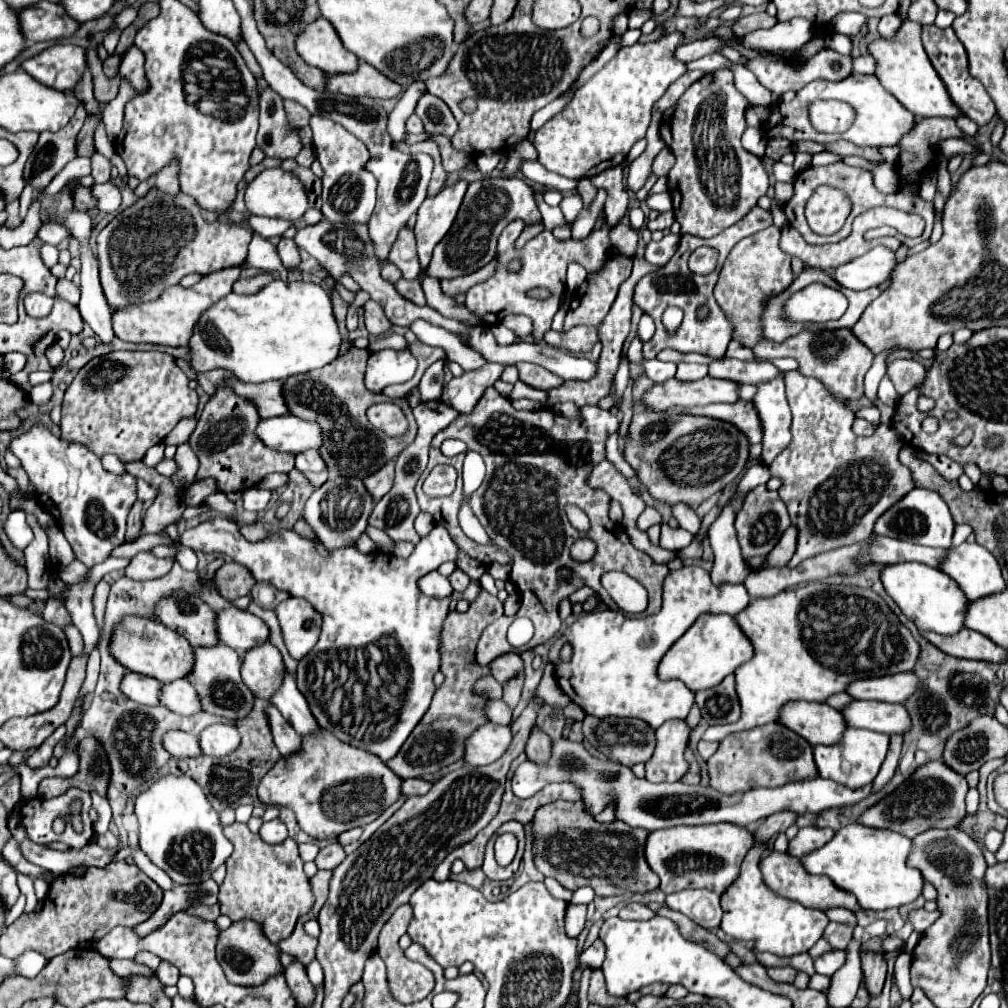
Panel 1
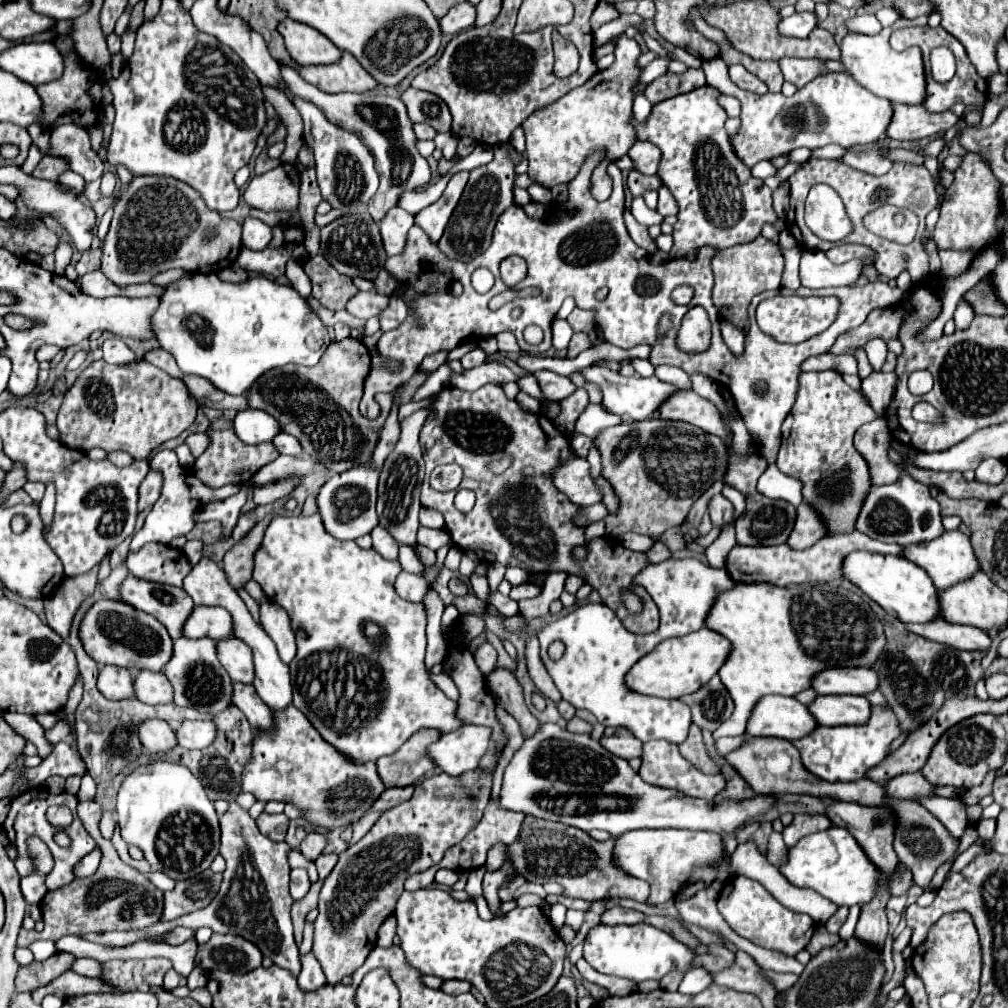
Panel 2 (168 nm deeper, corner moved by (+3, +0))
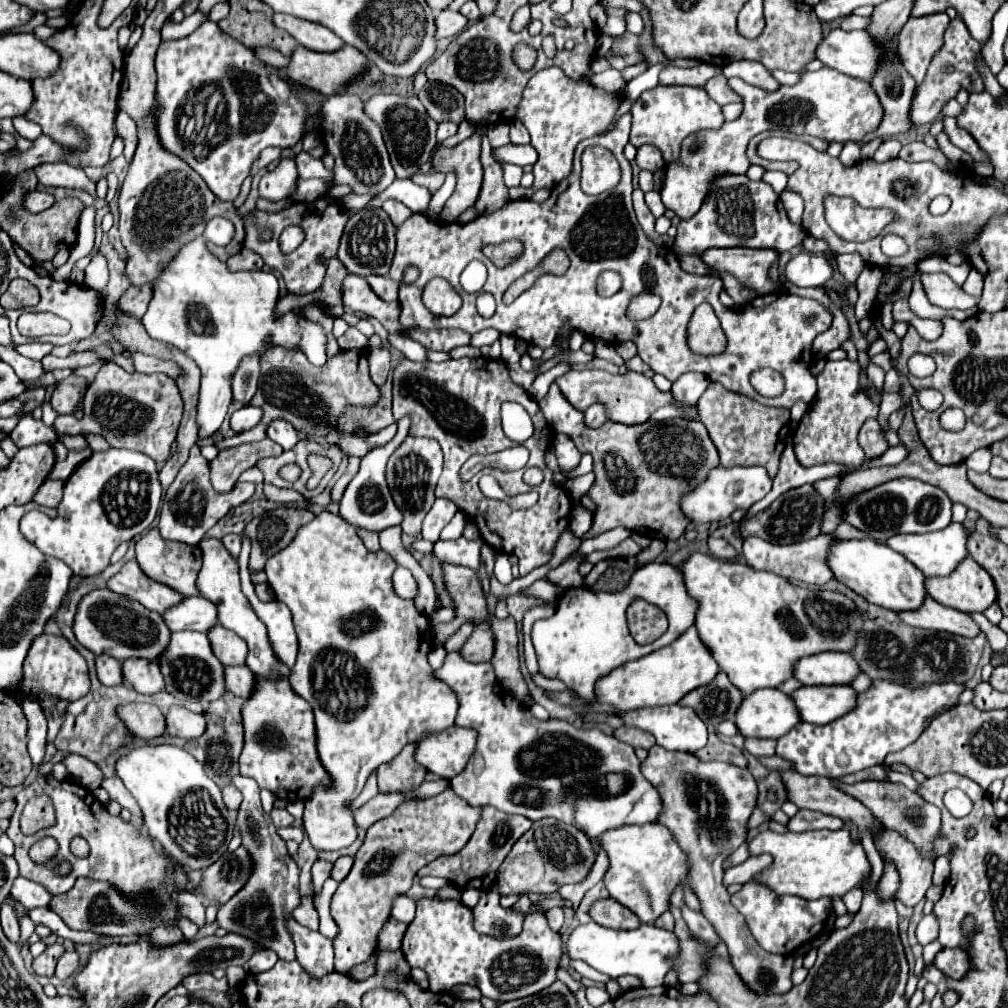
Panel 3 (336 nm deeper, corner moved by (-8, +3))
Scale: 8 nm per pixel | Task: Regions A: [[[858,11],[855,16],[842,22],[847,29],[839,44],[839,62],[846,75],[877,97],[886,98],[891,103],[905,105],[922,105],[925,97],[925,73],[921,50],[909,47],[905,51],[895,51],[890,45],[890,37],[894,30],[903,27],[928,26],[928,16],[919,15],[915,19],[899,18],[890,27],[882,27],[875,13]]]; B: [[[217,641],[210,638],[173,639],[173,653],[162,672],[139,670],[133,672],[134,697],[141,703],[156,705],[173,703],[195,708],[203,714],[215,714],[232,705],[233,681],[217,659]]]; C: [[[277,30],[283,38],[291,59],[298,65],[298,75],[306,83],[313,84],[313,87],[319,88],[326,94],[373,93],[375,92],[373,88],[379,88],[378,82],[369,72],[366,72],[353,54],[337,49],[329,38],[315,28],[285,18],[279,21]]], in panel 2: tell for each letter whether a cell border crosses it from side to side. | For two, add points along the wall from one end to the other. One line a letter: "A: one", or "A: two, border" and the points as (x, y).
A: two, border (882, 27), (877, 33), (873, 34), (845, 32)
B: two, border (162, 672), (172, 687), (172, 702)
C: two, border (342, 51), (340, 58), (332, 63), (298, 65)

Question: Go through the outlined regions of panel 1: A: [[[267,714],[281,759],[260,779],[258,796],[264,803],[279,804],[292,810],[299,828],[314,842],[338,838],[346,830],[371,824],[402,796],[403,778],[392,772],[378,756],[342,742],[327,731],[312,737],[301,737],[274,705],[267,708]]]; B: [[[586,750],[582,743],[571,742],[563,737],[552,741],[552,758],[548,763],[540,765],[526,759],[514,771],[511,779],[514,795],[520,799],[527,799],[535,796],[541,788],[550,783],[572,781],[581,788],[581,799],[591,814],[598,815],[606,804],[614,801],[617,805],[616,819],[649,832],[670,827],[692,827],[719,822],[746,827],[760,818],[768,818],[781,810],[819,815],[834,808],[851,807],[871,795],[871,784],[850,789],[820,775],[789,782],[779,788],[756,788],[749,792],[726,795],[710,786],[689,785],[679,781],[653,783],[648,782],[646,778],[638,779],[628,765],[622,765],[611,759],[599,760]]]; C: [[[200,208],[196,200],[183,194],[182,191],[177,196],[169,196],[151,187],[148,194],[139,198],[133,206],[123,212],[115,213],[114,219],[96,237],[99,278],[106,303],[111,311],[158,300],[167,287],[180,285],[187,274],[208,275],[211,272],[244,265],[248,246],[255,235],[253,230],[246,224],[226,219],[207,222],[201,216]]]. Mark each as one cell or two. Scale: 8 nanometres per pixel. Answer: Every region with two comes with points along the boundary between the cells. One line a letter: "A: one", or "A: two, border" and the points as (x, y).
A: two, border (302, 737), (300, 751), (281, 757)
B: one
C: one

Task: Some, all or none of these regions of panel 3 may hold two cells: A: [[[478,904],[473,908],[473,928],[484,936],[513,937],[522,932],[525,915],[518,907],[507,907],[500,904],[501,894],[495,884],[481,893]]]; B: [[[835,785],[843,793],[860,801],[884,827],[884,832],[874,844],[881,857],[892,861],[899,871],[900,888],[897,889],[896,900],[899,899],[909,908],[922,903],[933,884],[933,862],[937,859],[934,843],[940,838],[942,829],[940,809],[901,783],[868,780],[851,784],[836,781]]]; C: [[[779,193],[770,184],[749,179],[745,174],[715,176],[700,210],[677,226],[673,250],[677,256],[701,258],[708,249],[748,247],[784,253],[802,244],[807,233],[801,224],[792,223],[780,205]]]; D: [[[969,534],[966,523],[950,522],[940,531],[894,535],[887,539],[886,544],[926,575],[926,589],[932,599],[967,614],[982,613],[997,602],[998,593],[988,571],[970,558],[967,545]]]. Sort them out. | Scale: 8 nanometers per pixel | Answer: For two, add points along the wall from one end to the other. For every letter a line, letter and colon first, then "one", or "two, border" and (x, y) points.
A: one
B: two, border (884, 828), (898, 832), (909, 840), (921, 855), (932, 862)
C: one
D: two, border (969, 557), (967, 556), (951, 573), (945, 576), (931, 576), (927, 578)

